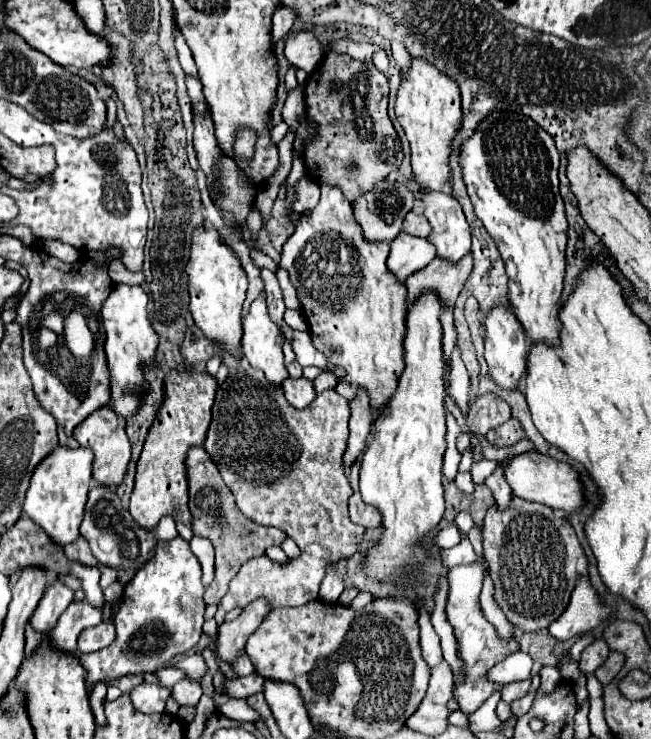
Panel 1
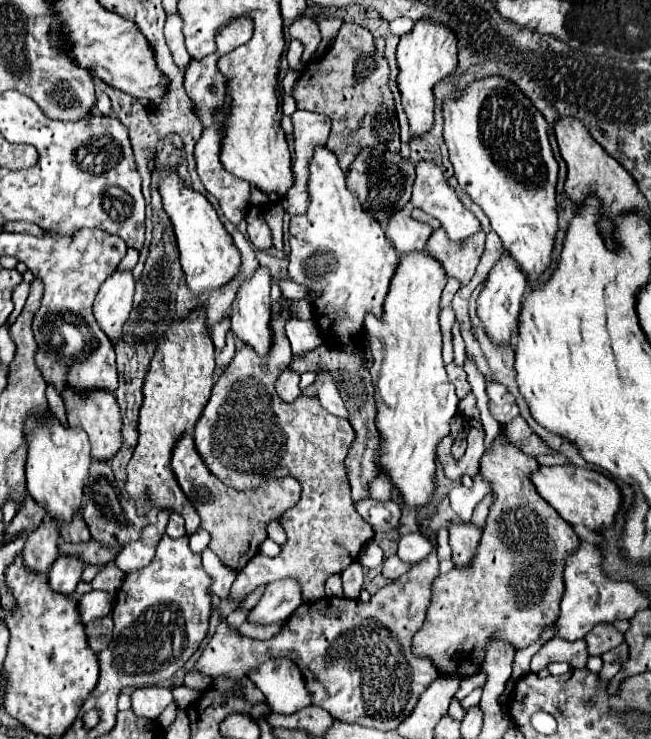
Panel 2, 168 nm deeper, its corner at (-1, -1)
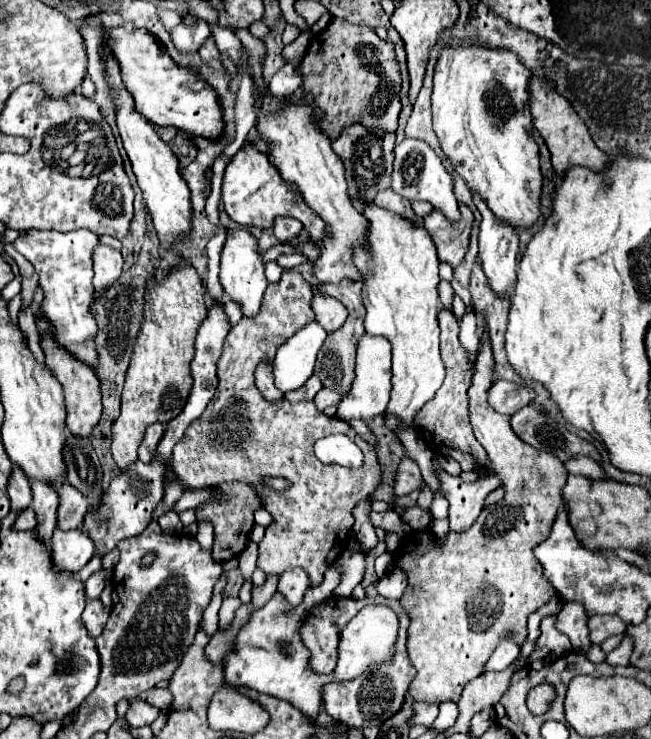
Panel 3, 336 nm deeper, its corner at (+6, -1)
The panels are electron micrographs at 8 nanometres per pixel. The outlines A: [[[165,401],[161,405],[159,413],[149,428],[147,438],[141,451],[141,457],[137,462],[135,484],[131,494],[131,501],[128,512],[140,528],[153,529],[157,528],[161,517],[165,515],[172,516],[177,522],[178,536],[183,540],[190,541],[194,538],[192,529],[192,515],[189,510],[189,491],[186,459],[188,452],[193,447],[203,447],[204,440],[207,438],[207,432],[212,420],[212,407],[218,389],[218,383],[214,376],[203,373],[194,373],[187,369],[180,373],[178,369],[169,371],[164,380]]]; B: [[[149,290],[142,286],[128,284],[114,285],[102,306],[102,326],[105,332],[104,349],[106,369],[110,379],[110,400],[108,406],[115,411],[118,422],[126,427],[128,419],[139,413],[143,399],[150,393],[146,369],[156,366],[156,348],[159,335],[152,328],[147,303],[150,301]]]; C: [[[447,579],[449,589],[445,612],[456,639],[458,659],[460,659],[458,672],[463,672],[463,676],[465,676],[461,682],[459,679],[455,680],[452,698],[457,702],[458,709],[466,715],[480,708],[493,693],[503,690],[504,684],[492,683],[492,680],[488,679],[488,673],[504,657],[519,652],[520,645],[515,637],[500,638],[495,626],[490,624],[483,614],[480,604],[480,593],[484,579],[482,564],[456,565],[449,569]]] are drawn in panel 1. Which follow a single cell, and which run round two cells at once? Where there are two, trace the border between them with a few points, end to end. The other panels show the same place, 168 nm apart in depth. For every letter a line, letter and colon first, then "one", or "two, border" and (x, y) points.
A: one
B: one
C: one

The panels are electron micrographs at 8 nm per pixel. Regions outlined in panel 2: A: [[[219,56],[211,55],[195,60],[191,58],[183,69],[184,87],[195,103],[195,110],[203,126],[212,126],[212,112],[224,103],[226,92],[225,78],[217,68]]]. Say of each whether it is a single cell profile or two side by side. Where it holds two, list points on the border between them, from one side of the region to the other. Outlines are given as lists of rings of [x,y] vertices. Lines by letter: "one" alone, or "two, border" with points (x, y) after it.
A: one

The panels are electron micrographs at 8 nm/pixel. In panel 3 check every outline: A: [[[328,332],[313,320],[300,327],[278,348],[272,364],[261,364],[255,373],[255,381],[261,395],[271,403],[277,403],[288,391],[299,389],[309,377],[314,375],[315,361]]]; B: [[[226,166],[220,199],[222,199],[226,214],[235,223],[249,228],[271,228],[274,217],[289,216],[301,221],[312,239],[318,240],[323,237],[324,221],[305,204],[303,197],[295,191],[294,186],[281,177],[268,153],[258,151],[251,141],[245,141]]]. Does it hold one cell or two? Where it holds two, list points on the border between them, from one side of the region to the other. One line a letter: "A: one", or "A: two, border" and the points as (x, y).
A: two, border (272, 364), (275, 385), (284, 393)
B: one

